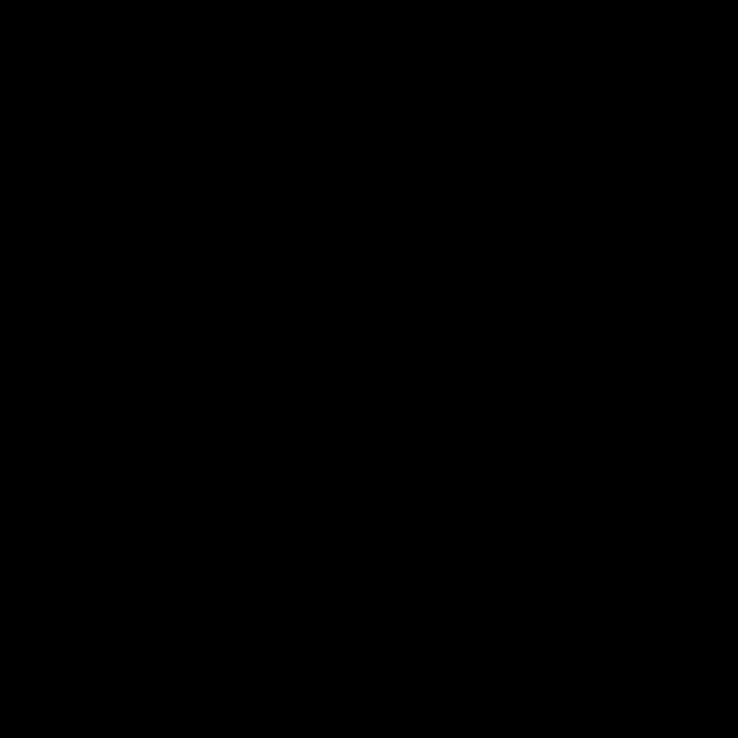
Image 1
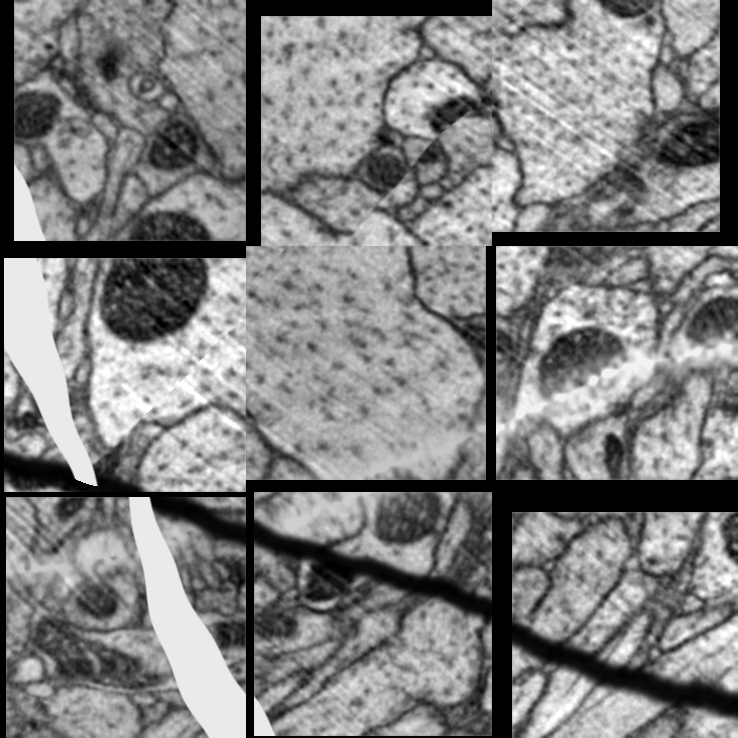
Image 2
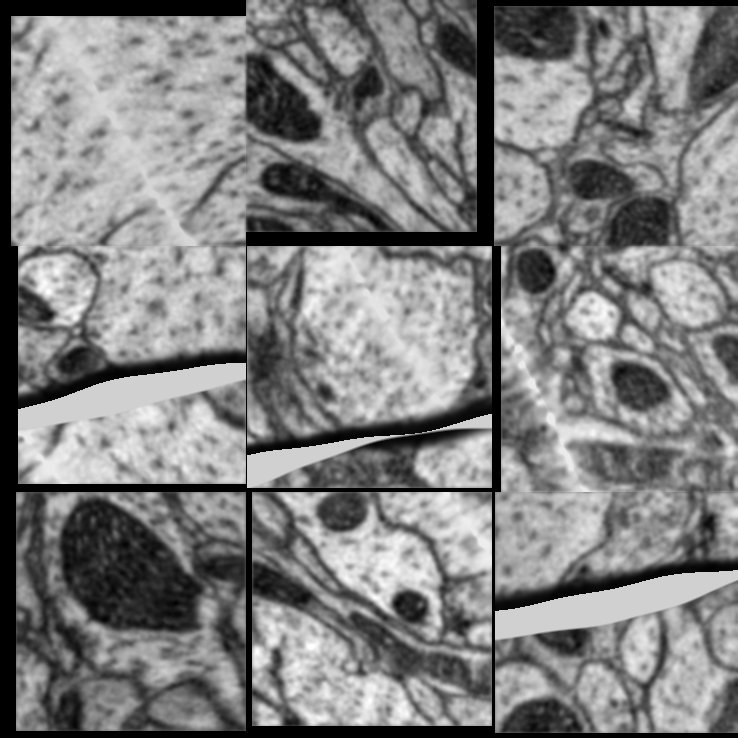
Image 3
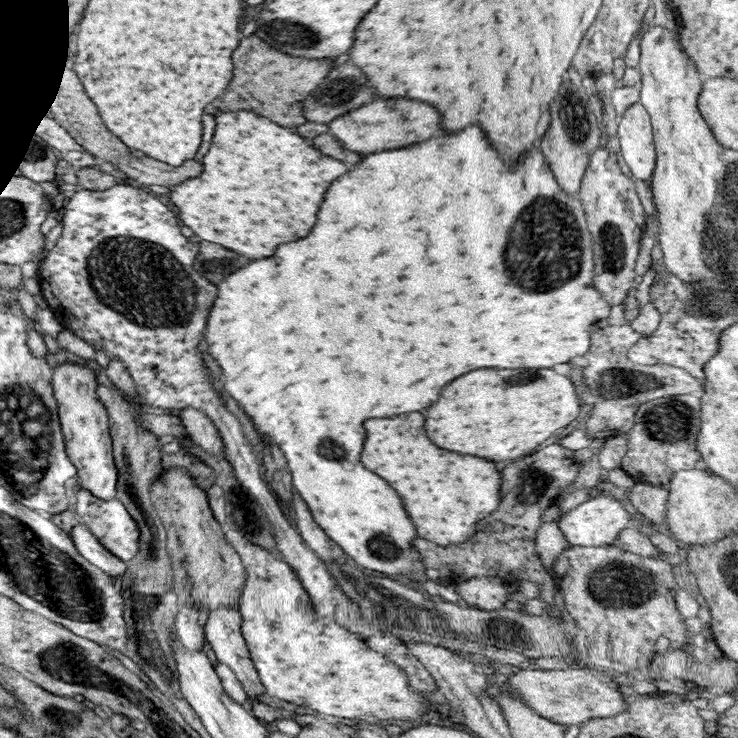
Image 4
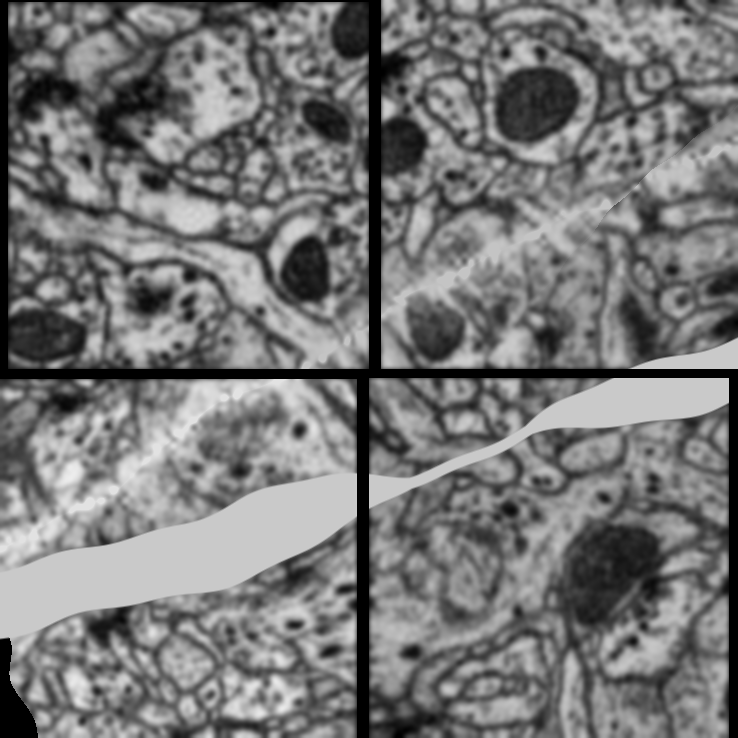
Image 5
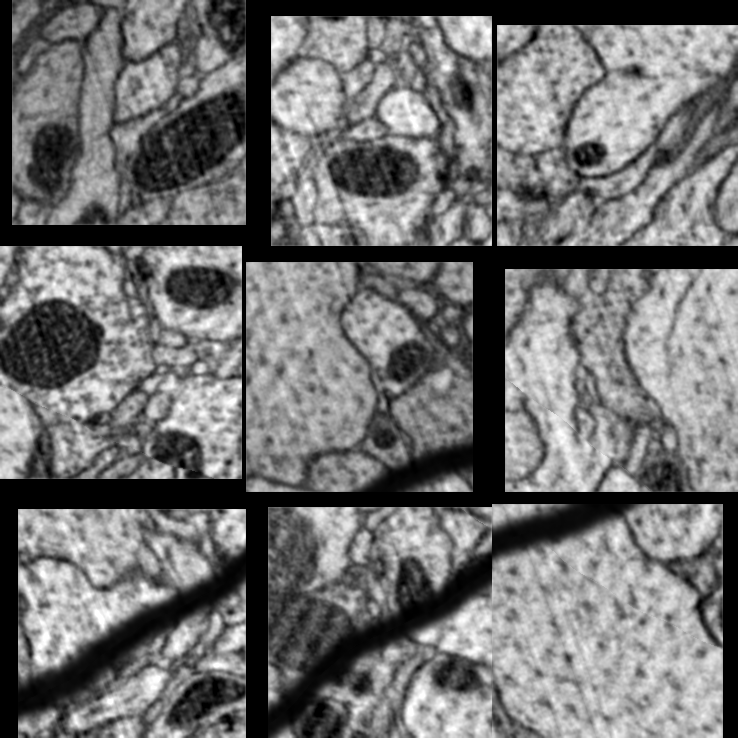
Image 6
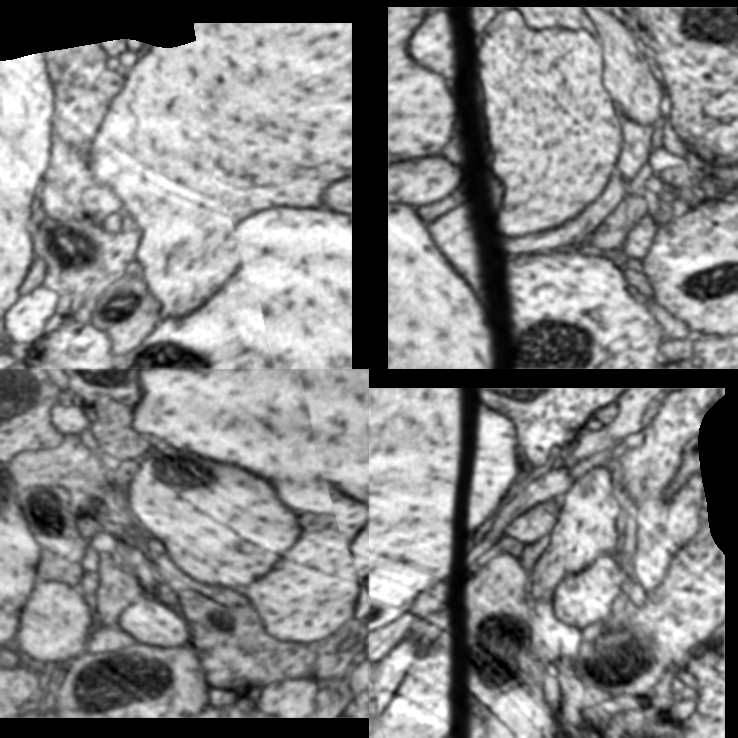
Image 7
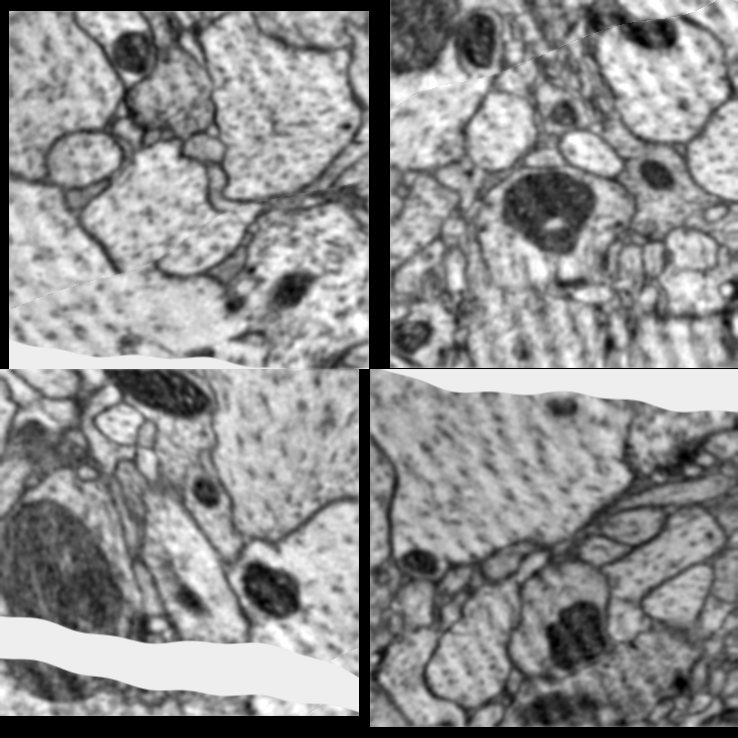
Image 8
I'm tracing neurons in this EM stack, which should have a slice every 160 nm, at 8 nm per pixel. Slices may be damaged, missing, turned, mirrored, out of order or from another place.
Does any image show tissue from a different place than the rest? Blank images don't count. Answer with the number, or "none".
5

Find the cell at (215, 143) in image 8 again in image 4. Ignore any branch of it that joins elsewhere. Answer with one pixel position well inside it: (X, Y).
(72, 109)

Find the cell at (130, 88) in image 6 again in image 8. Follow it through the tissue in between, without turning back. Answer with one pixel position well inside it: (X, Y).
(675, 602)

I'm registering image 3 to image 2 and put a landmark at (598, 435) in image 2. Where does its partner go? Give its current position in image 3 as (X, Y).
(106, 661)

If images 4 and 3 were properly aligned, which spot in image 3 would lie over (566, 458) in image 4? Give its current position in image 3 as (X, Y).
(553, 248)

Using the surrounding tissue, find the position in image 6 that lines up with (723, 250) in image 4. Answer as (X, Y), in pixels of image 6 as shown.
(290, 575)

